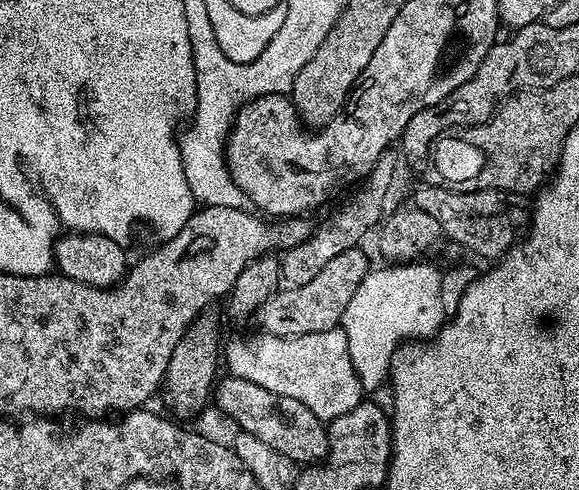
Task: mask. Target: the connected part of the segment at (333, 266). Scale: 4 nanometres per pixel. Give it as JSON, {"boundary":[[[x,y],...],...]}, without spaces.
{"boundary":[[[357,247],[342,251],[342,255],[330,259],[330,263],[326,263],[325,269],[315,279],[310,279],[310,283],[281,288],[273,297],[266,299],[258,314],[258,322],[264,328],[261,330],[274,337],[297,337],[337,328],[343,319],[346,305],[370,270],[368,257],[362,250]]]}

